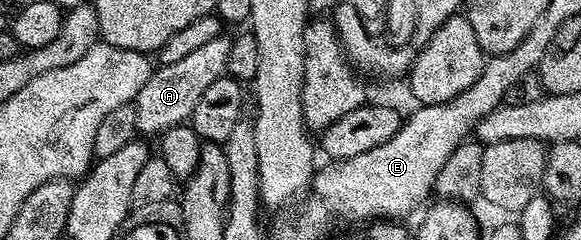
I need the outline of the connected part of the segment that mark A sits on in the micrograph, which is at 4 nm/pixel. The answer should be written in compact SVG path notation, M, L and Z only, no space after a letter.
M222 34L211 38L211 42L206 42L181 61L161 64L158 72L157 69L150 71L147 82L143 90L139 90L135 101L135 122L138 133L145 138L150 138L149 136L157 138L176 124L186 123L192 117L199 98L203 98L207 86L211 86L211 82L226 75L225 67L232 45L233 36Z

